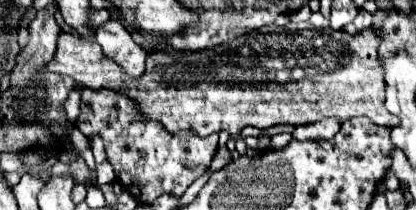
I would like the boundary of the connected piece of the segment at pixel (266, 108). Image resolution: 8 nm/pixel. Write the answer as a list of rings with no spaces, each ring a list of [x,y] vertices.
[[[289,22],[289,30],[275,24],[239,36],[223,46],[203,52],[153,52],[139,78],[127,76],[113,60],[103,56],[93,38],[61,32],[49,70],[71,76],[77,86],[91,90],[117,90],[137,102],[143,120],[161,122],[167,132],[191,130],[197,136],[227,130],[237,136],[245,126],[271,128],[277,124],[311,124],[337,116],[349,120],[367,116],[375,124],[393,128],[399,118],[385,110],[383,68],[377,58],[375,30],[359,34],[315,28],[311,22]]]

